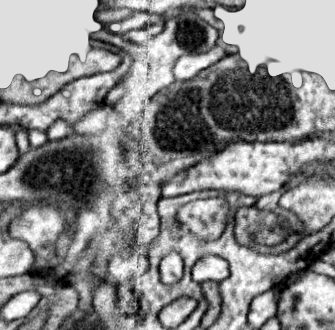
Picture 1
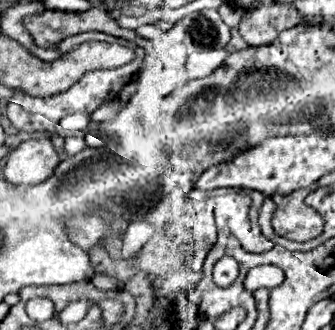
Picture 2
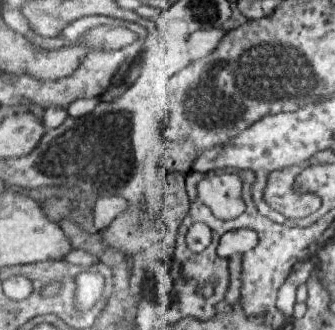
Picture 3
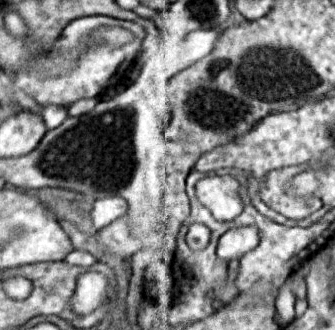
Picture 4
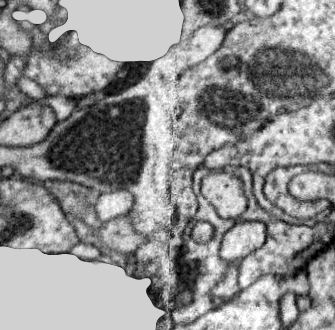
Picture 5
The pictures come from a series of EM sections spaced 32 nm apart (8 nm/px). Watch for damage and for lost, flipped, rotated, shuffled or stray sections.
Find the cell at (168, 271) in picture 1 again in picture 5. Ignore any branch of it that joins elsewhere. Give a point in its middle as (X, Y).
(203, 231)

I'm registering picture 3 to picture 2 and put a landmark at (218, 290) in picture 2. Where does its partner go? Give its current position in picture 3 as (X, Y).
(193, 257)

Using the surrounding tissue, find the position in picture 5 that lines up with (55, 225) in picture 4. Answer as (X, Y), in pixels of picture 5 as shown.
(61, 217)

